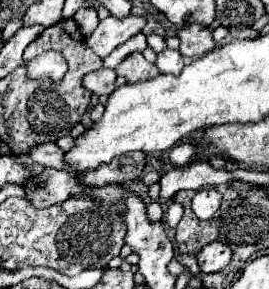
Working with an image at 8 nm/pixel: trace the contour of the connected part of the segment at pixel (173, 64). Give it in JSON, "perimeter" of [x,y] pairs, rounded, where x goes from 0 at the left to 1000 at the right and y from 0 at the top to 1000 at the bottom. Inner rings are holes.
{"perimeter":[[[610,170],[602,183],[587,183],[587,211],[580,232],[595,239],[595,253],[632,253],[632,260],[669,260],[677,232],[684,232],[684,197],[662,176],[639,170]]]}

